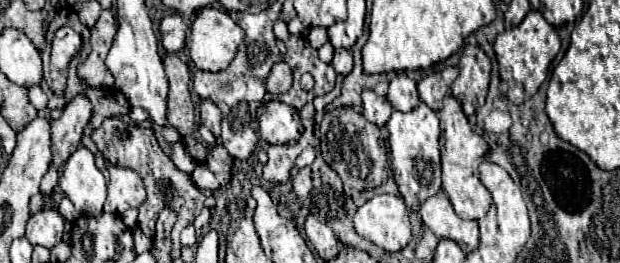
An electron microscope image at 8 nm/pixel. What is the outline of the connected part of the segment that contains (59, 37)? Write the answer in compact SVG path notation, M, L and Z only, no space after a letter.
M60 27L54 33L52 51L50 51L50 77L52 77L52 83L48 83L48 85L56 95L62 95L62 91L66 87L68 61L78 53L80 45L82 45L82 37L76 31L72 31L70 27Z

